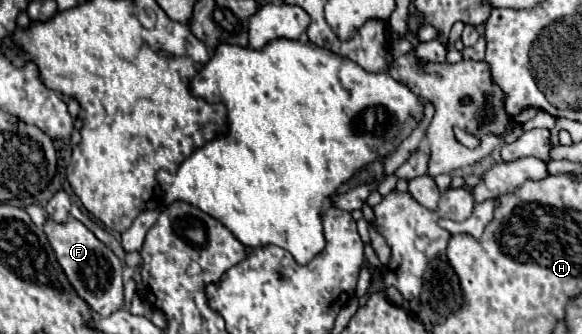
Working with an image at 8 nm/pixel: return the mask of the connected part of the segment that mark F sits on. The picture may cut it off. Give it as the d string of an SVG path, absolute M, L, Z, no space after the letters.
M72 216L64 224L46 218L44 232L54 250L54 256L58 258L58 264L62 266L62 272L66 274L78 296L90 306L90 310L94 310L100 316L110 316L114 310L122 308L124 304L122 262L106 244L98 242L94 232L90 232L82 222L78 222Z

